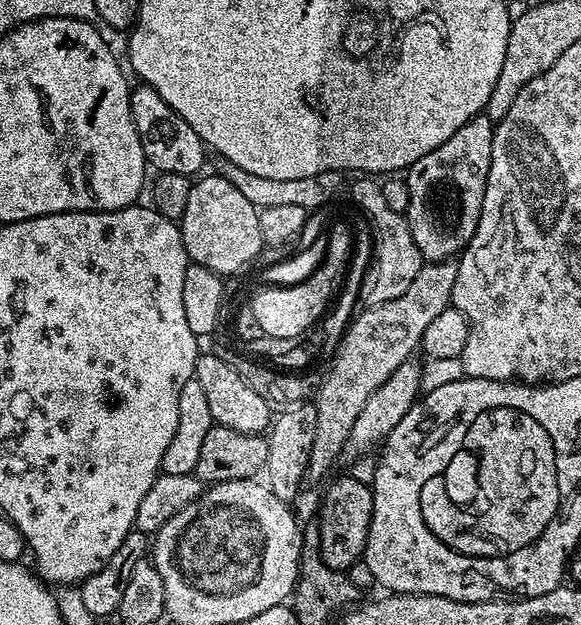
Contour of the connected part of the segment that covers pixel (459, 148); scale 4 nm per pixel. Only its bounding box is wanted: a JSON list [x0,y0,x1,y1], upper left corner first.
[404,114,494,262]

